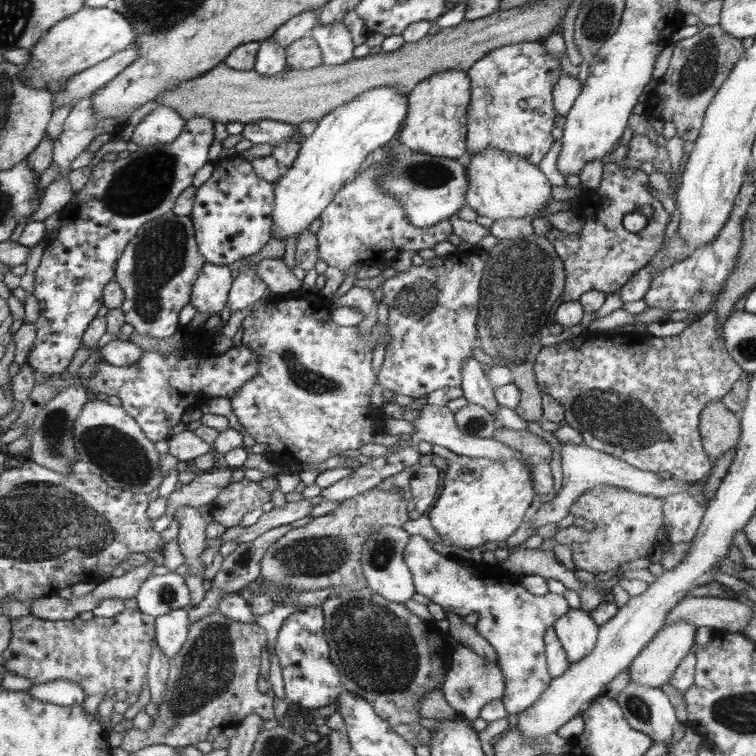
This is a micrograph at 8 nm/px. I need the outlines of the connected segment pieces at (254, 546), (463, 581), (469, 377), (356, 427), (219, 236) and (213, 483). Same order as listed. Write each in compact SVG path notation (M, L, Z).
M290 525L272 528L272 530L268 530L268 532L262 534L262 536L258 536L255 540L240 543L236 550L234 550L234 552L222 562L222 568L216 573L213 580L210 581L210 588L208 588L202 602L194 608L189 609L188 614L191 624L203 619L208 613L214 612L218 609L222 596L226 596L226 594L230 594L230 592L245 592L247 586L259 578L261 573L259 563L267 553L268 548L276 543L276 541L280 540L280 538L283 538L283 536L290 530L292 530Z
M422 535L411 536L404 548L403 558L413 576L417 594L428 597L444 611L461 617L480 614L474 626L498 655L498 666L504 672L505 684L500 699L509 714L521 713L532 707L553 680L545 656L545 632L570 610L564 596L552 593L537 596L516 580L492 580L492 576L482 574L482 570L460 566L451 558L438 554Z
M473 356L465 361L461 389L468 402L479 404L482 408L488 410L496 420L494 414L499 408L496 399L496 388L490 384L484 370L480 368L480 362Z
M302 288L296 292L286 293L284 295L279 294L275 298L270 298L266 303L258 306L250 316L246 316L244 322L242 322L242 344L246 344L256 356L260 356L260 372L249 382L246 382L237 394L231 399L232 412L238 417L238 420L242 426L247 430L248 434L254 438L258 444L265 444L268 448L271 448L272 454L265 454L269 458L272 458L276 464L280 465L294 465L293 468L284 470L279 468L275 475L286 473L296 473L303 469L300 464L322 464L324 460L328 460L330 456L340 454L344 450L358 450L364 444L370 444L374 442L374 437L377 434L385 434L384 419L387 417L384 415L382 408L377 409L372 406L370 398L371 390L374 388L374 381L377 379L377 375L374 373L372 367L372 354L374 354L374 348L376 344L383 340L386 342L391 341L391 334L384 324L376 324L372 328L369 335L362 335L359 329L356 327L341 327L333 320L318 320L318 303L324 300L325 297L319 292L319 290L306 291Z
M238 154L216 159L212 177L200 187L195 194L193 211L189 216L193 219L196 229L197 245L207 262L226 266L260 252L264 245L272 242L273 219L272 212L276 203L274 184L262 180L253 169L251 161Z
M228 466L213 467L203 472L196 471L196 477L191 483L174 490L169 495L166 515L175 518L176 512L183 506L200 508L205 504L210 505L220 490L229 485L232 472L234 468Z

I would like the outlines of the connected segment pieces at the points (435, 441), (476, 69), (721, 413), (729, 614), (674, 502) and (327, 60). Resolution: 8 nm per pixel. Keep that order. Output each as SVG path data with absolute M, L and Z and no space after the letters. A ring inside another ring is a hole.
M426 404L422 406L419 416L411 423L416 427L416 433L412 434L411 440L408 441L410 446L417 446L419 442L424 440L424 442L430 442L435 448L440 445L460 456L491 458L492 460L501 460L502 462L521 456L521 453L517 450L510 448L510 446L496 440L494 437L476 438L464 434L456 424L455 414L446 405L432 406L431 404Z
M541 42L517 43L491 51L468 71L472 82L472 102L468 111L467 145L468 156L487 148L511 152L534 165L540 164L554 144L552 128L556 110L552 106L552 89L560 79L560 66L554 55L548 54Z
M720 400L708 403L701 412L700 433L712 463L734 450L740 442L740 415L734 413Z
M688 597L669 612L664 626L677 620L689 620L696 629L708 627L720 633L742 633L750 622L752 609L736 598Z
M675 492L666 498L664 512L668 541L682 544L692 541L705 517L706 505L701 505L686 492Z
M343 22L317 24L310 36L322 52L322 65L345 64L354 58L354 44L350 42L352 36Z

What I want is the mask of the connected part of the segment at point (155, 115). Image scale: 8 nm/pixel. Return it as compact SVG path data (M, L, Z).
M168 105L158 106L134 126L130 141L142 148L173 143L181 135L186 122L176 109Z

